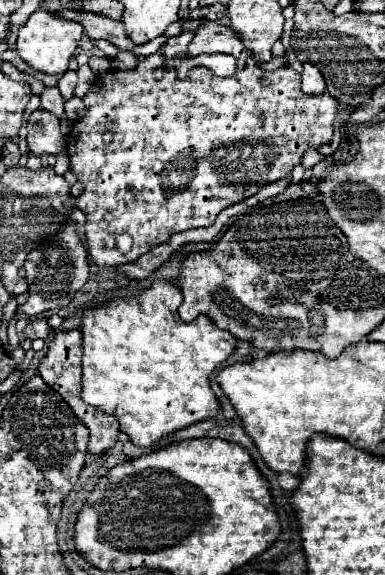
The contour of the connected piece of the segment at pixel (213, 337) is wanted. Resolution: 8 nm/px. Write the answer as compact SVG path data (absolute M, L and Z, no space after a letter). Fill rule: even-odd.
M153 283L149 289L131 299L113 299L107 305L85 311L83 317L83 391L87 405L99 407L121 421L121 431L139 447L151 447L163 437L185 429L193 423L215 419L221 413L221 403L211 389L211 373L229 359L237 339L219 329L207 315L185 323L179 317L183 295L173 283Z

